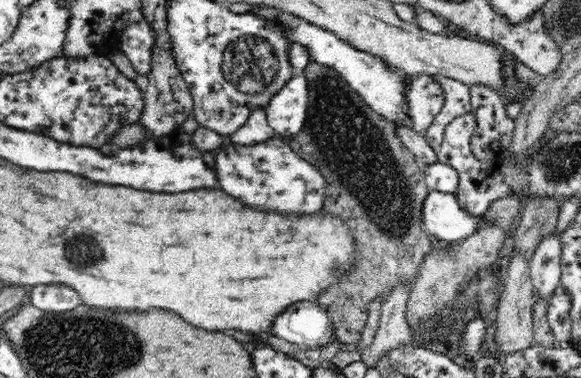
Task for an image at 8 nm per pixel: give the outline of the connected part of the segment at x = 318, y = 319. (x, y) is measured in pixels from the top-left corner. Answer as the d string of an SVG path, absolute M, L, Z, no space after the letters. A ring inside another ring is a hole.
M304 300L290 304L282 316L274 319L268 333L291 344L320 348L338 341L333 328L329 312L322 310L316 300Z

